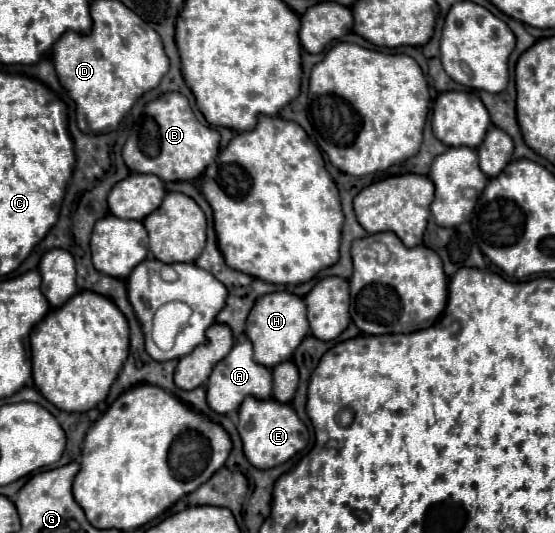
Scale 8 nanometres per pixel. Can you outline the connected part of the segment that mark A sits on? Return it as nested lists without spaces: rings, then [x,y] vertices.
[[[249,341],[235,343],[231,353],[213,369],[205,389],[207,389],[207,405],[219,415],[227,415],[231,411],[237,411],[245,397],[269,399],[272,395],[272,371],[253,359],[253,349]]]

